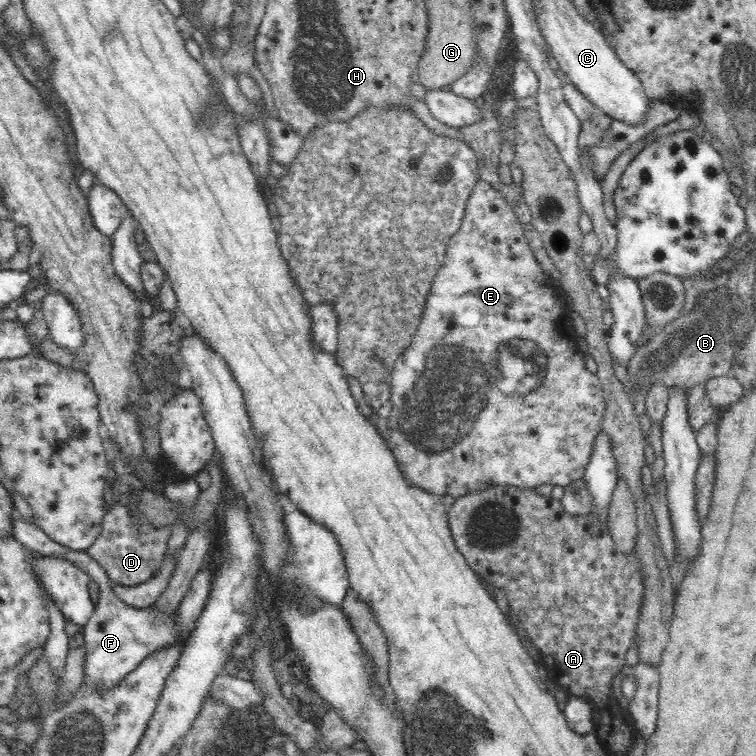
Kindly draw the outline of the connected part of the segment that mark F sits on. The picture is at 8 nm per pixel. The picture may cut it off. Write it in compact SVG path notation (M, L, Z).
M14 510L13 531L16 540L19 540L26 548L32 549L37 556L58 556L70 560L78 569L86 571L91 580L100 586L100 599L96 604L96 610L92 614L88 624L84 626L84 644L86 649L86 663L84 664L84 683L91 685L96 683L102 689L112 688L117 685L129 672L136 668L156 650L164 646L172 646L180 642L182 636L181 627L177 624L177 614L162 614L153 608L136 609L128 606L118 598L113 590L113 584L108 578L100 563L87 551L72 550L52 540L36 523L28 522Z

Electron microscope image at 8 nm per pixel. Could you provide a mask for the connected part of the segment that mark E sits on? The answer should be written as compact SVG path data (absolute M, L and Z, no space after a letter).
M482 180L476 184L468 196L461 227L448 242L444 262L432 281L418 330L406 350L396 359L391 374L391 404L386 412L389 429L387 445L392 449L404 476L414 486L438 497L450 494L454 498L460 498L463 494L490 486L510 485L520 489L534 489L540 484L568 486L575 480L584 479L594 440L601 430L601 420L606 408L602 383L585 368L584 354L578 354L578 346L574 346L574 356L570 358L570 350L564 352L564 344L554 344L554 338L548 338L548 293L555 289L555 285L534 258L523 226L511 203L505 200L500 190Z

